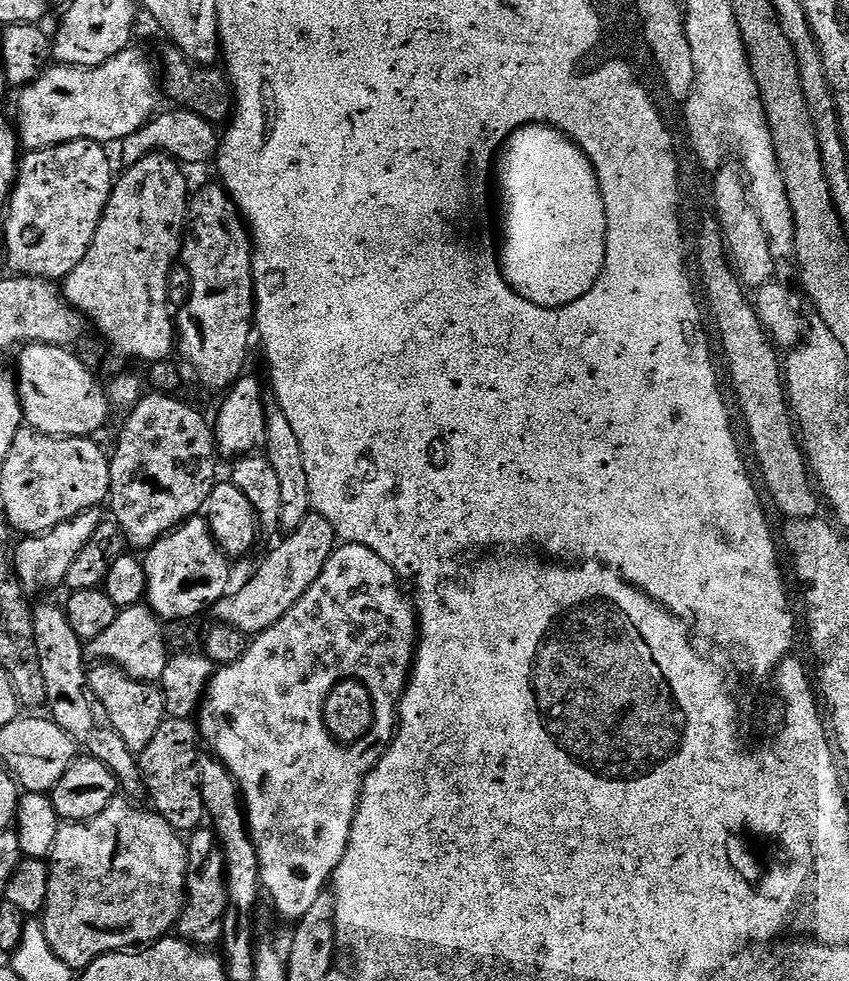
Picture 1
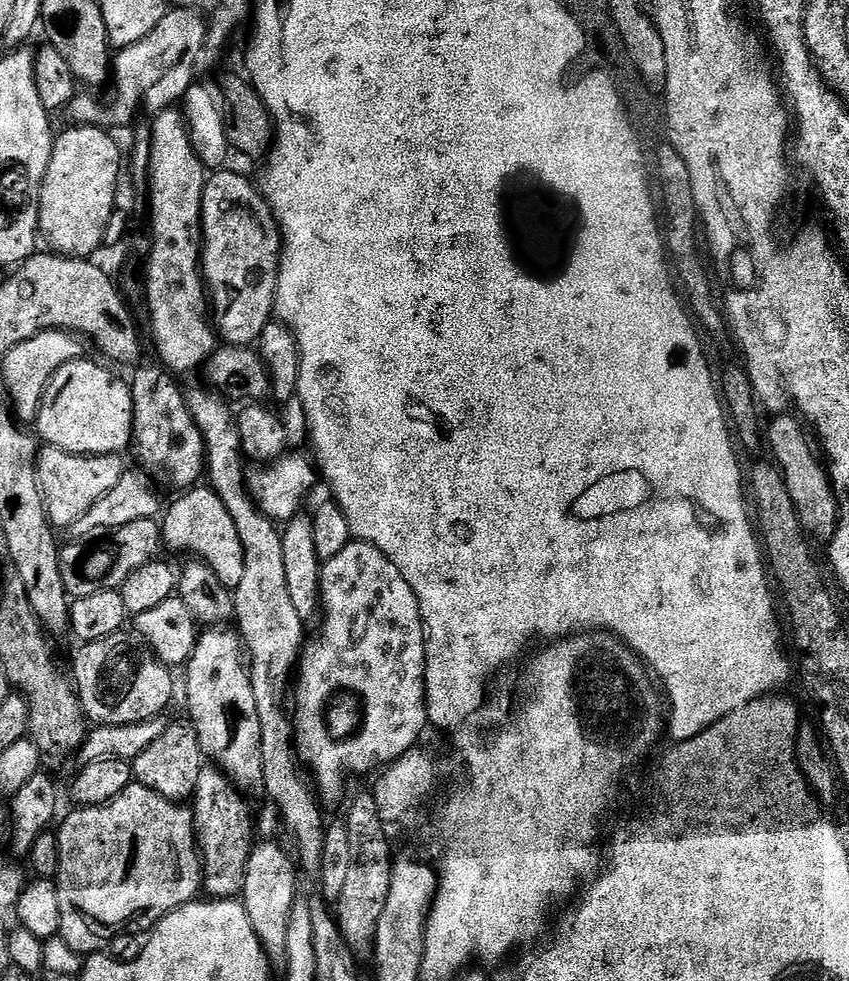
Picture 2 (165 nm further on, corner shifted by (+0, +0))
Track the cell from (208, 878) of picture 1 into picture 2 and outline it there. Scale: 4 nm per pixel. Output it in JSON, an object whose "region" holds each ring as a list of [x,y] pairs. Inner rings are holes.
{"region":[[[206,766],[202,774],[198,774],[198,786],[190,807],[202,861],[202,888],[209,897],[230,900],[239,897],[246,886],[246,862],[250,862],[254,847],[252,812],[247,802],[245,793],[219,768]]]}

